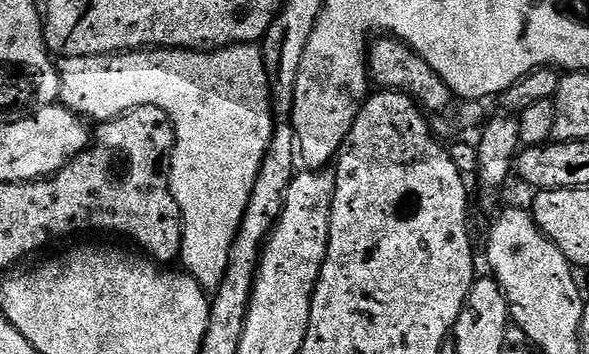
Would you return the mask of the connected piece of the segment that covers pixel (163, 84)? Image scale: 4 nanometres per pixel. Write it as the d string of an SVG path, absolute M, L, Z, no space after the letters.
M234 44L216 50L146 48L120 54L97 54L93 58L66 58L60 63L60 105L94 118L94 123L111 122L140 106L163 108L173 125L173 153L169 155L169 187L181 209L183 244L180 265L207 292L216 291L227 272L231 244L239 232L255 176L271 142L275 119L269 96L269 73L257 44Z

